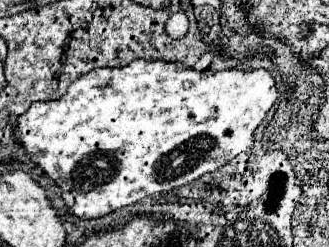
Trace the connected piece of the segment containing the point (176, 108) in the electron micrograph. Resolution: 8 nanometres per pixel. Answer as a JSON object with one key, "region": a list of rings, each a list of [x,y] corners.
{"region":[[[138,58],[122,68],[94,68],[74,80],[62,98],[34,102],[18,118],[16,136],[32,162],[60,186],[66,206],[78,218],[98,218],[148,194],[190,184],[246,152],[248,130],[256,130],[276,98],[276,80],[264,68],[212,72],[188,68],[180,62]]]}

